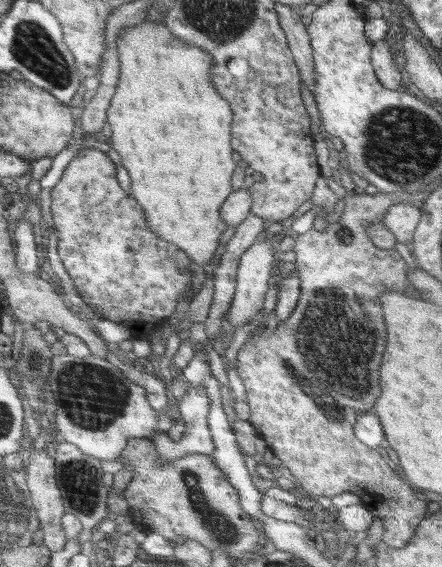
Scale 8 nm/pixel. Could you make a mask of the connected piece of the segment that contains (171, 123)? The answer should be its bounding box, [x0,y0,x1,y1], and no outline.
[107,21,233,266]

